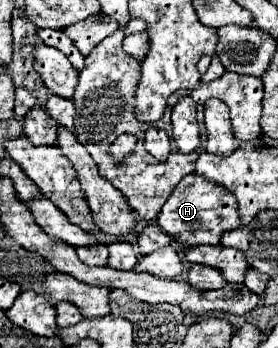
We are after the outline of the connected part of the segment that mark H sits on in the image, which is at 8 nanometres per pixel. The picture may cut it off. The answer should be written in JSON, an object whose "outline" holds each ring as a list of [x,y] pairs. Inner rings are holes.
{"outline":[[[196,173],[186,175],[164,203],[158,215],[158,225],[180,243],[180,251],[188,249],[190,245],[218,245],[222,233],[240,227],[236,197],[220,189],[220,185],[200,179]]]}

